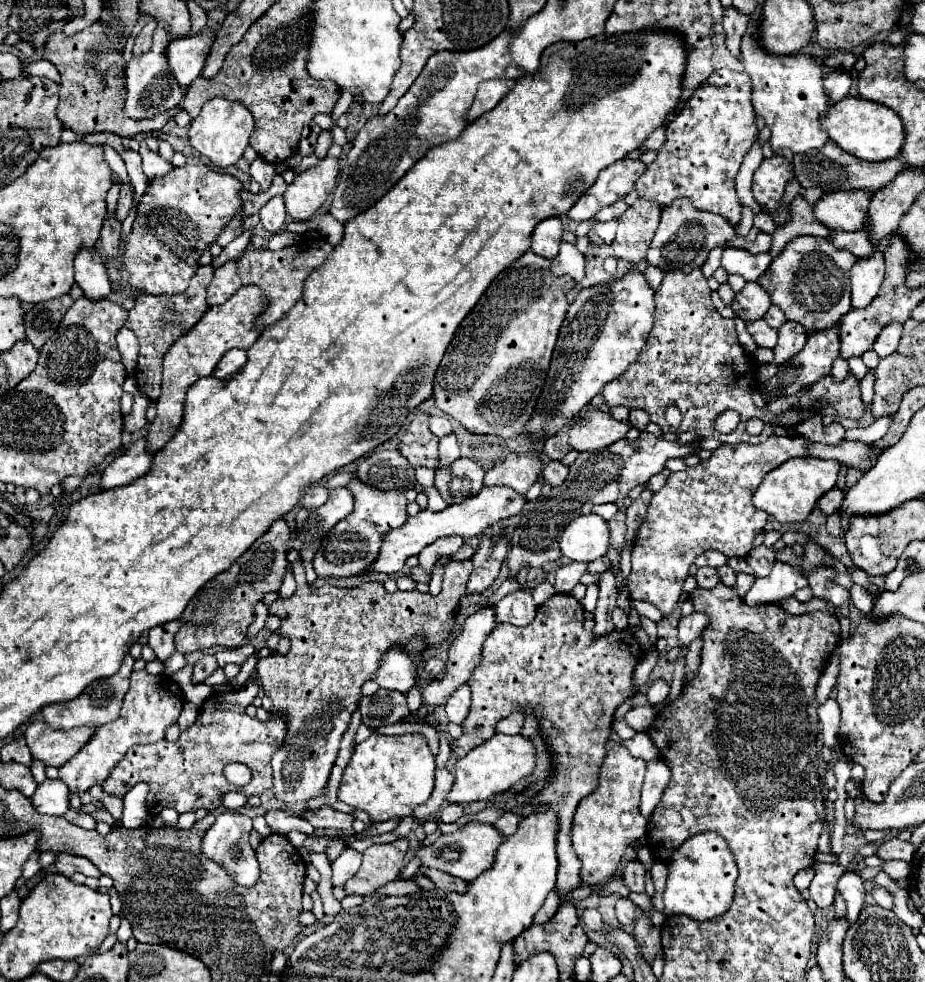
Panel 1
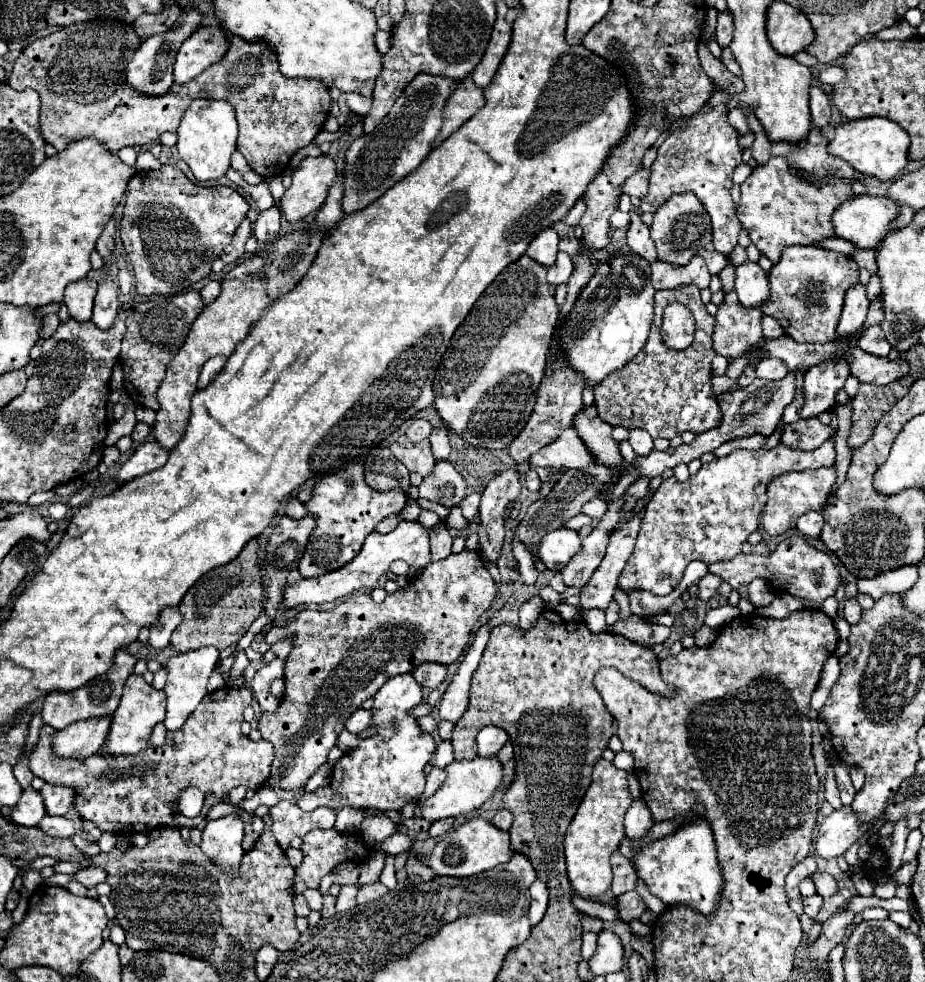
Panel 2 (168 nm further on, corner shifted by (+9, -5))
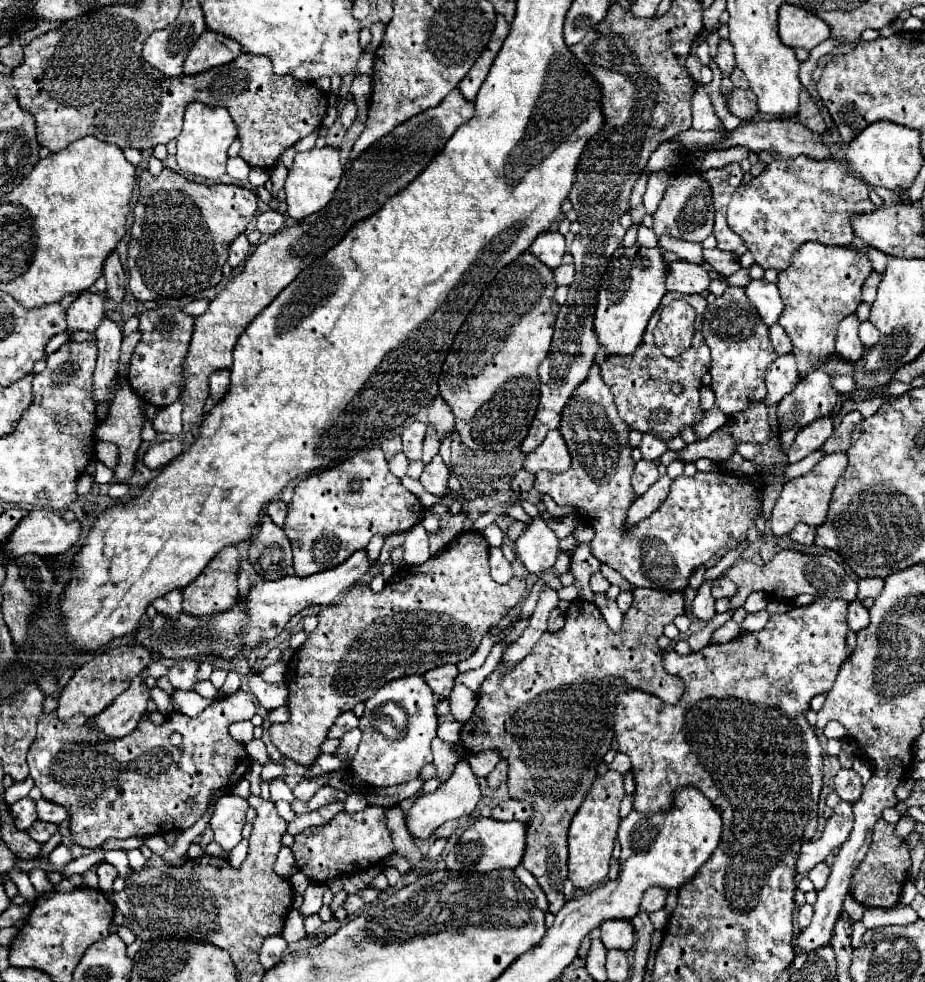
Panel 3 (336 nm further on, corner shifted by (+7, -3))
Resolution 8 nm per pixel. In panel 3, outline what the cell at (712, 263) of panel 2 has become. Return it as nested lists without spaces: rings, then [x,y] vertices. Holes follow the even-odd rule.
[[[660,236],[660,246],[666,250],[672,250],[674,254],[678,254],[682,260],[694,262],[698,264],[702,258],[702,244],[698,242],[688,242],[688,240],[678,240],[672,236]]]

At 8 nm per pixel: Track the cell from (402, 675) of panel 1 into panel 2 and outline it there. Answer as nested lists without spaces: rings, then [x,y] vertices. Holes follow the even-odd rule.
[[[400,674],[386,680],[386,684],[376,692],[372,706],[372,726],[376,728],[376,734],[362,740],[356,750],[338,760],[328,788],[302,794],[296,800],[296,806],[308,812],[320,806],[328,806],[336,812],[346,806],[402,810],[410,800],[422,796],[426,784],[424,766],[436,750],[432,736],[420,730],[416,716],[410,716],[410,710],[418,706],[422,698],[422,686],[412,678],[412,674]]]

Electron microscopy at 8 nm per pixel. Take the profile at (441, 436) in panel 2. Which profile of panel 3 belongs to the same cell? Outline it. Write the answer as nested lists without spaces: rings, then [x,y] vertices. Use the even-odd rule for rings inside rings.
[[[440,396],[432,402],[428,418],[430,418],[430,424],[434,424],[440,440],[444,440],[446,436],[452,434],[452,430],[454,430],[454,414]]]

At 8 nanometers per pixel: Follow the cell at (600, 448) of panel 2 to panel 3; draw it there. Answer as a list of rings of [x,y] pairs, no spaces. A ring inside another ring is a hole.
[[[598,364],[592,366],[588,380],[578,386],[566,404],[566,410],[562,412],[562,424],[560,432],[570,448],[572,454],[572,466],[562,474],[548,474],[538,472],[534,488],[542,494],[550,494],[558,504],[574,504],[580,506],[584,512],[582,518],[594,526],[596,536],[590,542],[592,554],[608,564],[610,568],[618,570],[630,584],[644,586],[644,588],[656,588],[666,592],[682,592],[688,586],[690,574],[712,560],[712,556],[724,556],[736,546],[740,546],[746,538],[746,532],[750,526],[756,526],[760,514],[762,514],[762,502],[764,502],[764,484],[756,482],[756,476],[736,476],[736,474],[724,474],[724,472],[696,472],[696,476],[678,476],[670,484],[670,494],[664,500],[664,504],[646,520],[642,520],[630,534],[622,534],[626,510],[632,504],[632,486],[630,486],[630,444],[626,442],[630,428],[618,418],[616,406],[612,402],[612,394],[608,386],[602,382]]]

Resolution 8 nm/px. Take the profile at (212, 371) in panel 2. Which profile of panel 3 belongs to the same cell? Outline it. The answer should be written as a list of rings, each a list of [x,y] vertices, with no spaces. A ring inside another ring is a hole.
[[[214,370],[214,374],[210,374],[210,394],[204,404],[206,412],[228,392],[228,384],[230,384],[230,370]]]

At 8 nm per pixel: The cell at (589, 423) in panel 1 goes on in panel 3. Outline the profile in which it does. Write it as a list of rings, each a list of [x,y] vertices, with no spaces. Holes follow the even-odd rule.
[[[558,430],[548,432],[544,442],[530,454],[526,454],[524,468],[532,474],[540,470],[550,470],[550,472],[564,472],[570,468],[570,452],[566,442],[562,442],[562,434]]]

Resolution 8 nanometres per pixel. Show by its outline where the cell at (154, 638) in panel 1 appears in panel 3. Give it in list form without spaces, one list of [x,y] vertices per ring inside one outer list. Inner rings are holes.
[[[174,590],[174,592],[168,592],[166,596],[154,600],[152,604],[156,608],[156,612],[168,620],[174,620],[176,616],[182,614],[182,594],[180,590]]]

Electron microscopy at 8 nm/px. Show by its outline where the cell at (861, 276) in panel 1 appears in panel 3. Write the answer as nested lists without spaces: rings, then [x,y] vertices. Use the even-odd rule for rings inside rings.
[[[850,314],[846,316],[840,326],[838,326],[838,334],[836,334],[836,354],[856,362],[862,356],[862,342],[858,338],[858,316]]]

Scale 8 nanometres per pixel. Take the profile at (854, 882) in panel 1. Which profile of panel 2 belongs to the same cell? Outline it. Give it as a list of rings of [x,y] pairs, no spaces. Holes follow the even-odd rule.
[[[816,872],[816,874],[814,874],[814,886],[816,886],[816,892],[818,892],[820,896],[824,896],[824,898],[836,894],[836,890],[838,890],[836,878],[830,876],[830,874],[826,874],[826,872]]]

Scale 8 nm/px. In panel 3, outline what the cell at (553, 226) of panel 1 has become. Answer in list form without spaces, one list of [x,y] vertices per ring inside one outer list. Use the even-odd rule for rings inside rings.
[[[542,232],[530,246],[530,252],[550,266],[552,270],[560,266],[564,256],[564,236],[560,232]]]

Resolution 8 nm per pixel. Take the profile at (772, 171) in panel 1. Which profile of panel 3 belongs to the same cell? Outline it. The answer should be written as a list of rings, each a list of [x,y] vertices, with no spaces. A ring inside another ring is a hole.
[[[796,156],[792,160],[774,160],[766,166],[762,174],[752,178],[748,184],[742,184],[728,206],[728,226],[742,236],[748,250],[754,254],[756,264],[762,268],[774,268],[774,270],[786,270],[792,262],[792,254],[796,248],[804,242],[820,242],[826,246],[848,246],[854,238],[850,216],[860,212],[872,212],[876,206],[868,198],[868,186],[858,178],[850,174],[850,168],[838,162],[836,158],[816,162],[806,156]]]

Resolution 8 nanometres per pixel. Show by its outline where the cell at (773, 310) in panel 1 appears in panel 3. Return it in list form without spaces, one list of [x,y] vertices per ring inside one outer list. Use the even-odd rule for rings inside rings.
[[[780,324],[770,326],[770,340],[772,340],[772,346],[774,346],[776,354],[788,354],[788,352],[792,352],[790,338],[786,336],[786,332],[784,332],[784,328]]]

